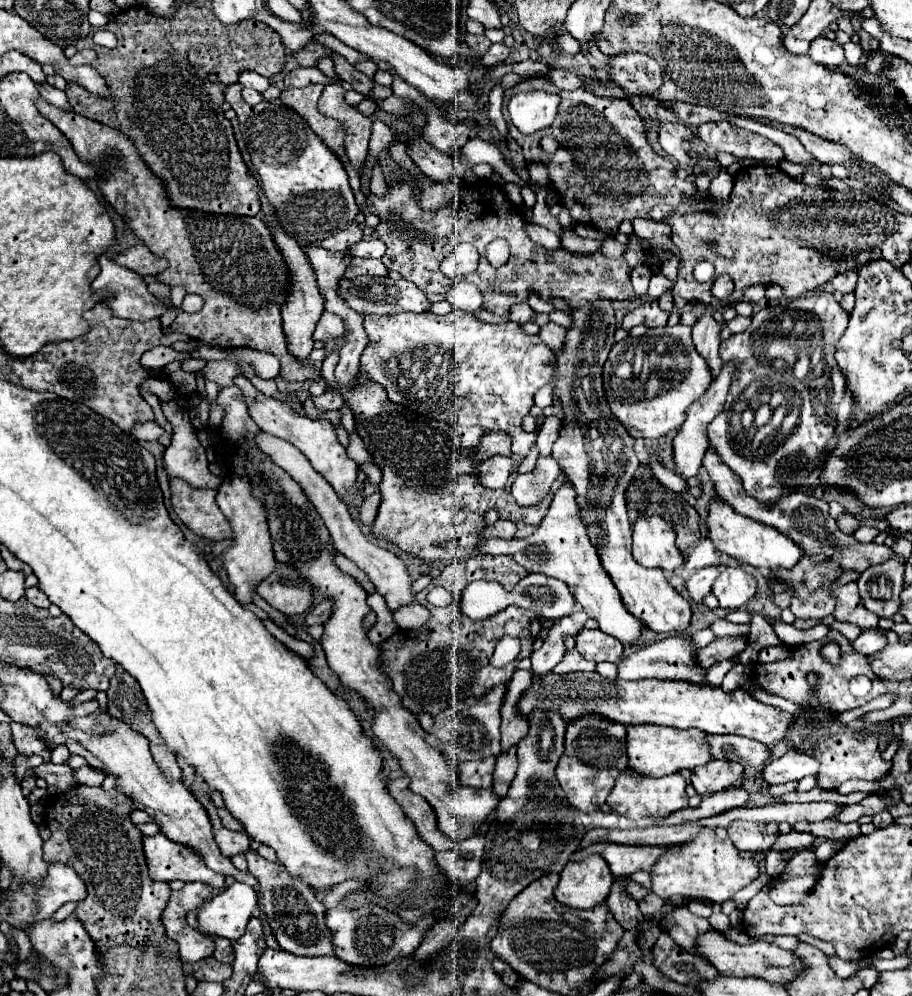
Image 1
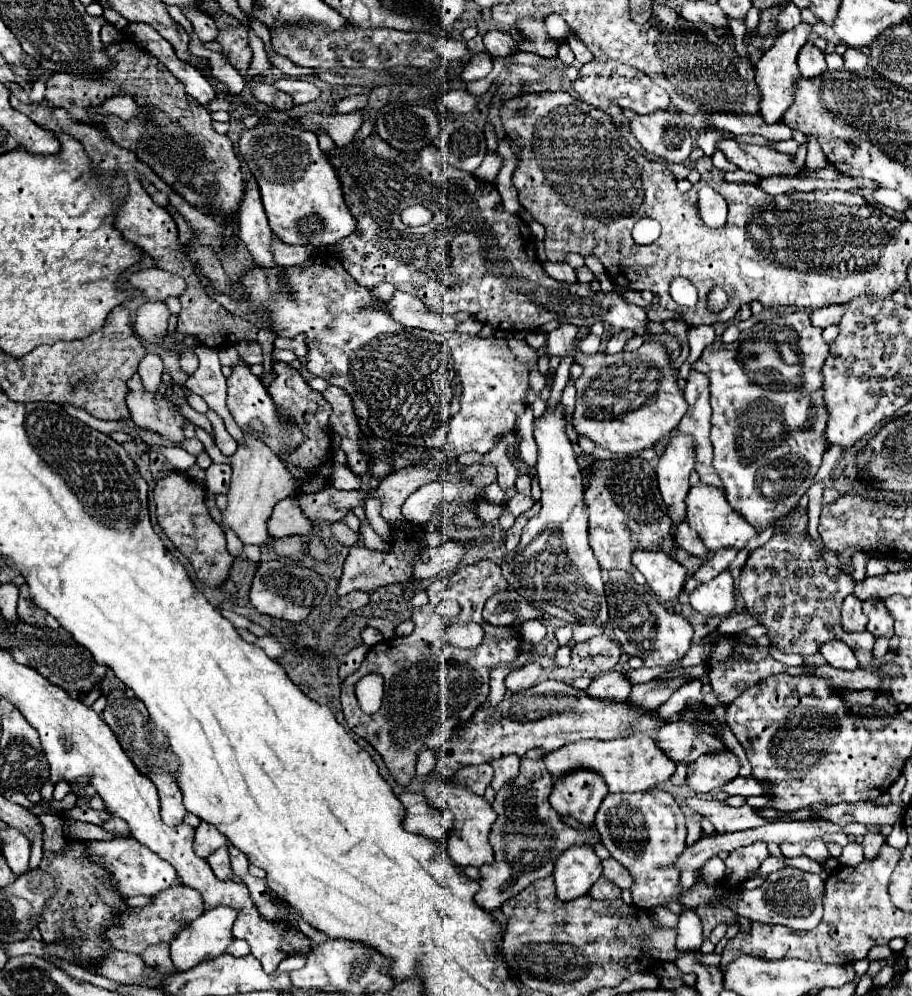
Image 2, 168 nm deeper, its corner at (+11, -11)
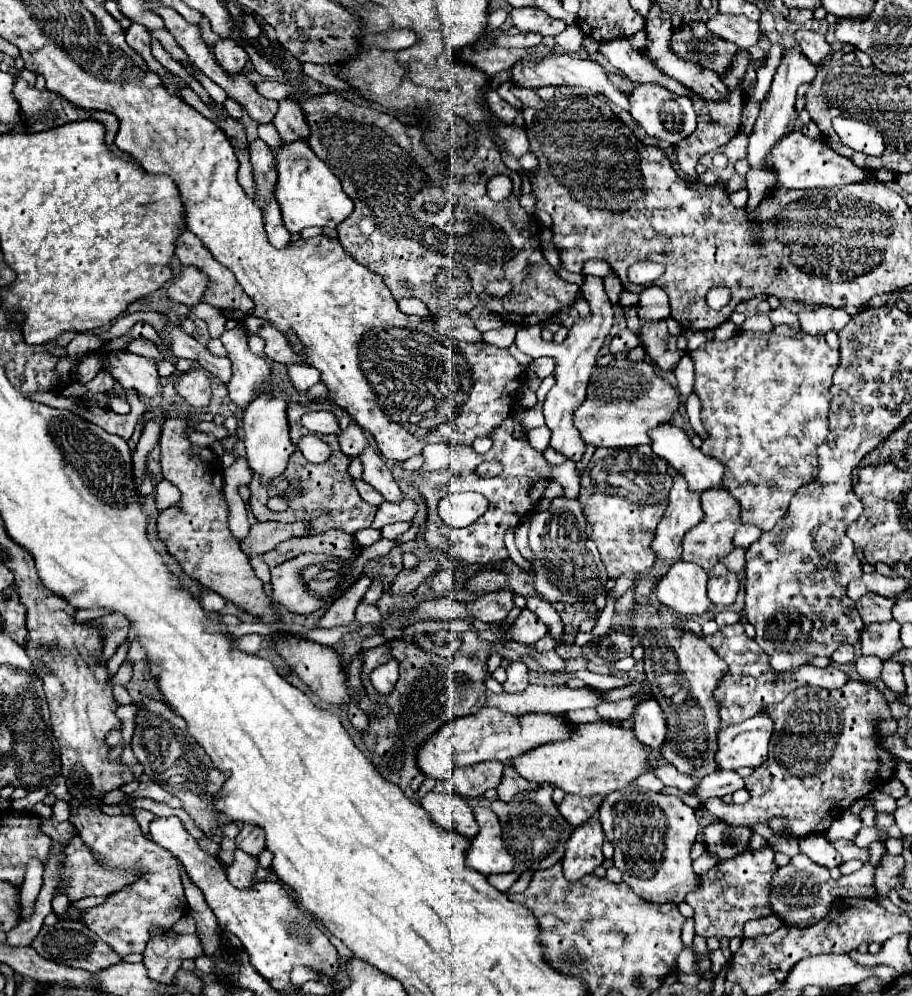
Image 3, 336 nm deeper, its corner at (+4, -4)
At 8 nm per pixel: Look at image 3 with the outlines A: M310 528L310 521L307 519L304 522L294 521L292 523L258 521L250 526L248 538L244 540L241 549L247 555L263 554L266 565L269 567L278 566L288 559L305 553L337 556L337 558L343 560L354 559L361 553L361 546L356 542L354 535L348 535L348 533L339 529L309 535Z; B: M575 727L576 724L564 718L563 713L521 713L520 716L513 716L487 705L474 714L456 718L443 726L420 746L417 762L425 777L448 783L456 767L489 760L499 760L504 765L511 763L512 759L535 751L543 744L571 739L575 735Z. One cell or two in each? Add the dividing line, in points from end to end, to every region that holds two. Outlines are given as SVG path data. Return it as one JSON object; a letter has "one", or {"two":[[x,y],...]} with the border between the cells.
{"A":{"two":[[307,534],[292,536],[280,541],[263,555]]},"B":"one"}

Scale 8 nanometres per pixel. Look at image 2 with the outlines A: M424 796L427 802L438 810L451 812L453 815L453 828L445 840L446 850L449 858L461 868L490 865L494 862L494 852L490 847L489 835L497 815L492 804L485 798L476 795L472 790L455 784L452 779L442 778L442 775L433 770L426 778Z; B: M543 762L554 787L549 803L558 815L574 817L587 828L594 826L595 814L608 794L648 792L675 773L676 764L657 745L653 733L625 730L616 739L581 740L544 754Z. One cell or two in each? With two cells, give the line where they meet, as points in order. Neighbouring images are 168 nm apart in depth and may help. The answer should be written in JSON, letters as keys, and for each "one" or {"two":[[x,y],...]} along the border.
{"A":"one","B":{"two":[[554,782],[570,771],[585,768],[595,771],[600,776],[608,793]]}}

